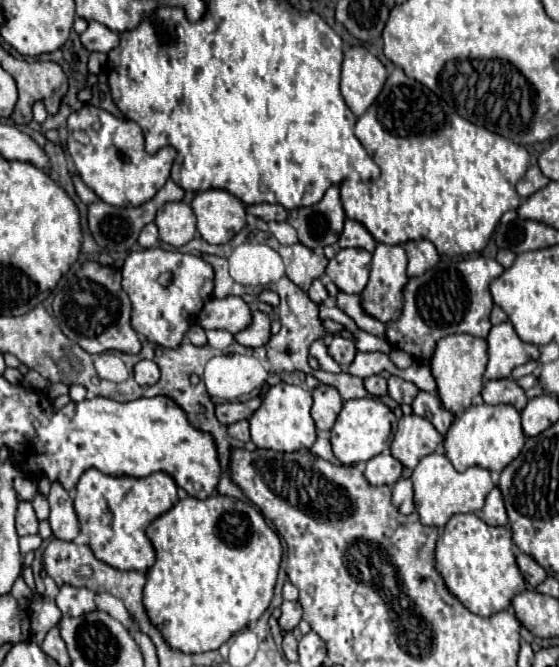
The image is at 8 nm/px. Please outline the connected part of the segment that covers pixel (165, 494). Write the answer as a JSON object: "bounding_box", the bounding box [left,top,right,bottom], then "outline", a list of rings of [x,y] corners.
{"bounding_box":[75,469,177,573],"outline":[[[87,469],[77,487],[75,487],[75,513],[79,517],[81,531],[89,537],[89,547],[93,549],[95,557],[109,563],[111,567],[123,569],[123,571],[141,571],[145,573],[155,563],[155,549],[147,537],[147,527],[153,519],[169,511],[177,503],[177,483],[171,475],[157,471],[147,477],[111,477],[97,469]]]}

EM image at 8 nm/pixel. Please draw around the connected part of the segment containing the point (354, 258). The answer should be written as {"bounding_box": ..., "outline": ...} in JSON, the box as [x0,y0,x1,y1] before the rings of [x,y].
{"bounding_box":[327,249,371,293],"outline":[[[341,249],[327,265],[327,277],[343,293],[361,293],[369,279],[371,253],[365,249]]]}

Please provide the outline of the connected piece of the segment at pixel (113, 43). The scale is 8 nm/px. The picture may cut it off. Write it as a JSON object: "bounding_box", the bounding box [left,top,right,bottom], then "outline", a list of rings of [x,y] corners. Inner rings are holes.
{"bounding_box":[81,21,119,53],"outline":[[[91,21],[87,31],[81,33],[81,43],[87,51],[103,51],[103,53],[109,53],[111,49],[117,47],[119,43],[119,35],[111,29],[107,29],[105,25],[97,23],[97,21]]]}

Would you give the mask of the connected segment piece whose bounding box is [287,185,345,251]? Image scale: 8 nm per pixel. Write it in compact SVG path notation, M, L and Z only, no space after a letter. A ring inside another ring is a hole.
M339 185L329 187L319 203L289 211L287 223L295 227L299 243L313 251L335 245L345 223L345 211L339 199Z

